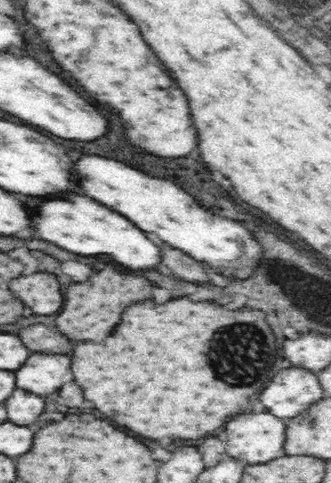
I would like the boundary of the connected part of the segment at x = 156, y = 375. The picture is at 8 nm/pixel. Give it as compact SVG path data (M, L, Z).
M190 297L168 303L148 299L136 303L132 309L132 313L128 309L124 311L124 319L112 337L104 343L78 343L72 357L72 371L76 383L84 389L84 397L92 401L100 413L130 431L152 441L160 441L164 437L208 437L212 431L226 425L230 417L242 413L242 405L248 397L264 391L272 381L272 367L278 359L278 351L274 349L276 343L272 343L272 327L266 323L266 315L262 311L228 311L214 303L194 303Z

